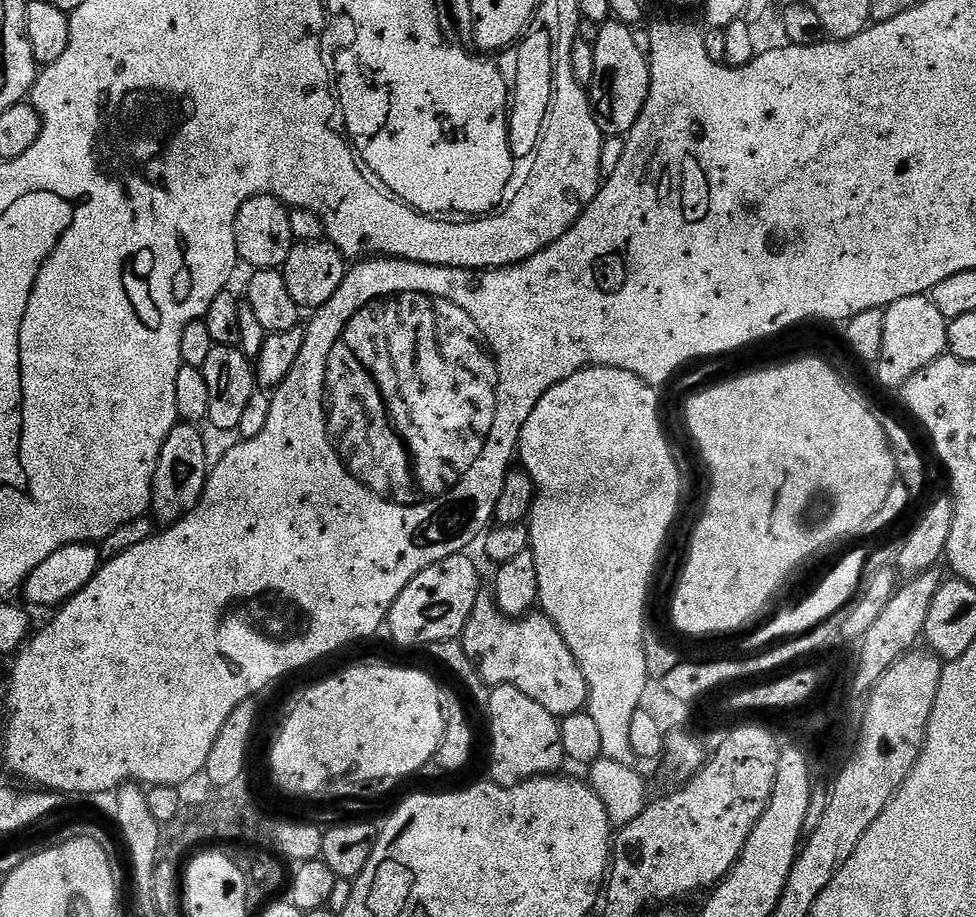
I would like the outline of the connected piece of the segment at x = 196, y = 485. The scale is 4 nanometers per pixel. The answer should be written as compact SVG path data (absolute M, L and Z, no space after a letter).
M187 422L177 423L176 428L170 430L170 438L166 438L158 454L158 466L154 470L152 483L150 512L159 523L161 520L161 525L176 524L204 494L210 471L210 459L208 460L208 448L204 445L204 436L200 431L197 425Z

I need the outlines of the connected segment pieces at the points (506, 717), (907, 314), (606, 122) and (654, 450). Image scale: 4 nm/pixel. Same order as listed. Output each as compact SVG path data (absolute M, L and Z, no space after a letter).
M498 686L489 691L488 724L492 727L492 776L491 783L509 788L536 776L556 774L566 764L563 742L560 737L561 721L542 710L534 698L526 698L514 686Z
M927 295L902 298L883 309L882 354L874 365L876 380L884 388L903 389L904 383L918 370L930 366L937 358L948 352L948 322L934 307Z
M609 19L601 24L598 42L592 45L594 78L590 89L590 103L605 137L627 137L628 131L642 114L642 106L646 106L646 98L652 85L648 69L649 57L644 48L639 49L635 45L636 35L629 25Z
M598 367L598 368L584 368L578 374L571 375L570 378L564 379L562 382L551 387L539 400L538 405L534 408L530 417L527 418L526 424L523 426L522 434L520 435L519 446L517 448L518 458L522 460L523 469L531 477L532 483L536 487L536 496L532 499L532 511L526 521L526 527L528 530L528 543L529 545L536 546L536 543L540 540L540 532L545 532L548 536L556 536L557 544L556 548L539 548L534 551L534 566L538 566L538 590L542 596L543 603L548 605L542 608L544 615L548 616L554 622L554 626L560 628L562 638L566 642L566 646L570 646L570 654L574 654L574 658L578 662L579 669L582 670L582 674L586 677L588 688L588 703L586 705L586 711L595 721L599 735L601 735L602 741L602 756L605 760L619 762L622 766L637 765L636 755L634 754L634 748L630 744L630 723L634 718L634 714L640 710L640 704L642 700L643 691L649 680L646 668L646 651L643 650L643 632L646 627L646 609L649 606L648 602L648 586L653 583L654 573L656 570L656 563L658 562L658 549L660 549L661 539L664 537L666 530L669 530L669 520L673 515L673 508L676 506L676 494L677 494L677 473L674 466L674 458L672 457L674 448L673 445L668 445L668 440L664 437L664 432L660 429L660 400L656 397L657 389L653 385L647 384L644 380L640 380L637 375L630 374L629 371L618 370L614 367Z

